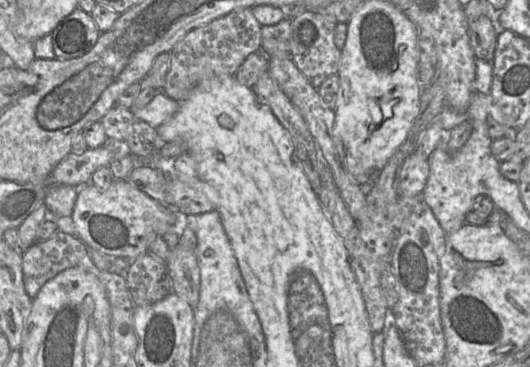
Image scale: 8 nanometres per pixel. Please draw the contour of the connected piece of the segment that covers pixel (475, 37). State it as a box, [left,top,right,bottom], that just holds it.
[468,16,498,63]

